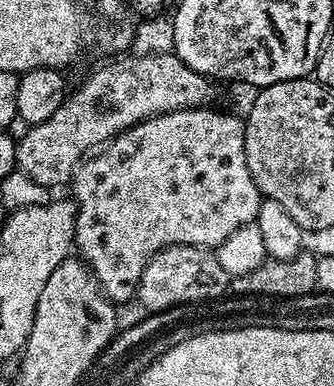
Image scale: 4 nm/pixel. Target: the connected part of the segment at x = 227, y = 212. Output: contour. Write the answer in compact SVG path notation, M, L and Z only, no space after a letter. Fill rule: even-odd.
M214 108L170 110L166 114L157 114L154 118L137 122L132 128L128 128L124 133L110 139L105 146L101 147L93 156L87 157L78 167L72 179L72 187L74 186L72 198L78 207L78 219L74 225L76 250L82 261L89 266L90 271L96 276L96 280L102 285L102 291L111 302L121 304L121 302L128 301L129 298L131 301L137 295L144 268L152 260L152 256L166 246L217 248L221 242L228 241L237 230L241 230L243 226L251 225L257 219L262 207L263 196L252 180L252 172L248 170L246 141L244 140L245 121L237 113L234 113L235 115L221 114L218 110L210 109Z

